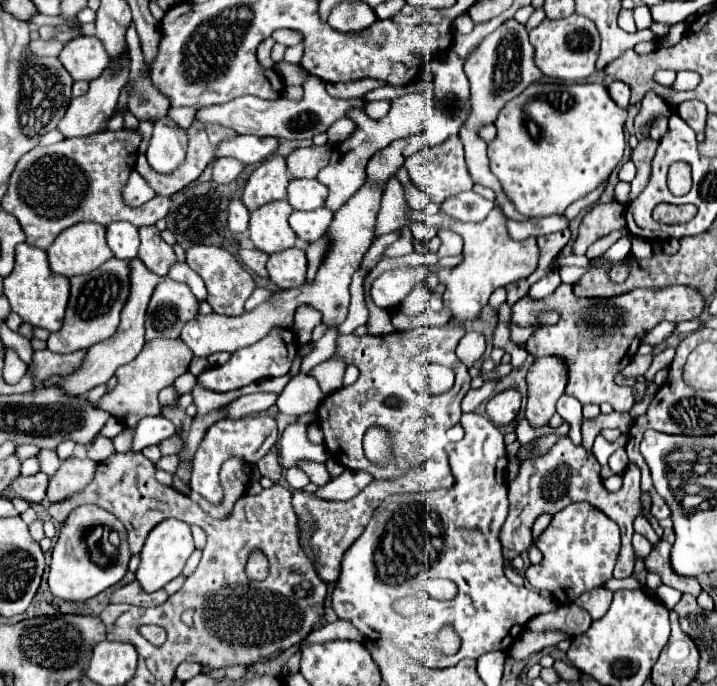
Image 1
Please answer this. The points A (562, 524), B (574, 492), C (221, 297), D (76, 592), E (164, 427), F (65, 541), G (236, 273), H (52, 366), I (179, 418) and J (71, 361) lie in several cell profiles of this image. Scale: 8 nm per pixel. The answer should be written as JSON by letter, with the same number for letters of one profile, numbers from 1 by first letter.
{"A":1,"B":2,"C":3,"D":4,"E":5,"F":4,"G":3,"H":6,"I":7,"J":6}

